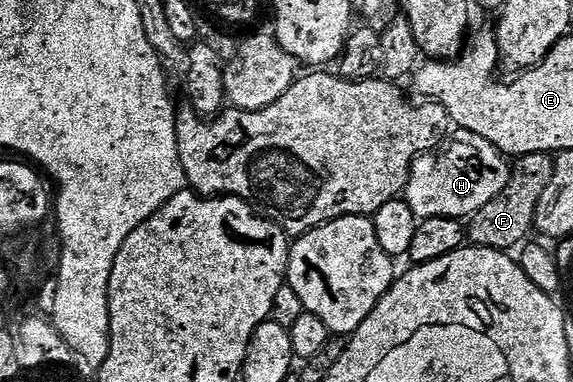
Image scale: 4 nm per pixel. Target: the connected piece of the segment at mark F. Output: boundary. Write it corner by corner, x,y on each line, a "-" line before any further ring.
531,153
517,158
513,162
506,187
469,218
466,225
467,240
477,248
501,251
521,246
535,226
538,201
553,175
554,165
553,156
547,153

